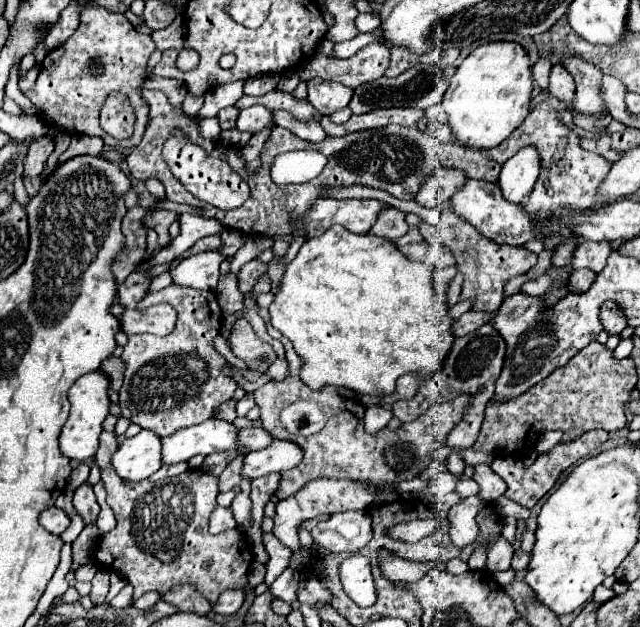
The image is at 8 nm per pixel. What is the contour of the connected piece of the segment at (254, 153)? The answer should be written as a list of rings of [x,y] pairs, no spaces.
[[[270,127],[264,129],[264,131],[254,133],[252,139],[250,139],[250,143],[242,147],[242,155],[244,155],[250,171],[256,171],[258,165],[260,165],[260,151],[262,151],[262,145],[268,139],[268,135],[270,135]]]

